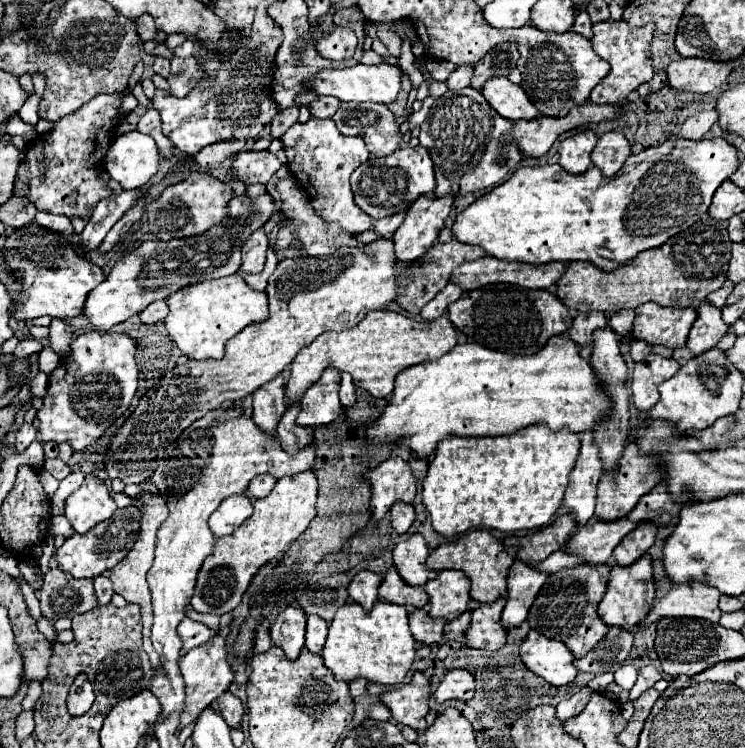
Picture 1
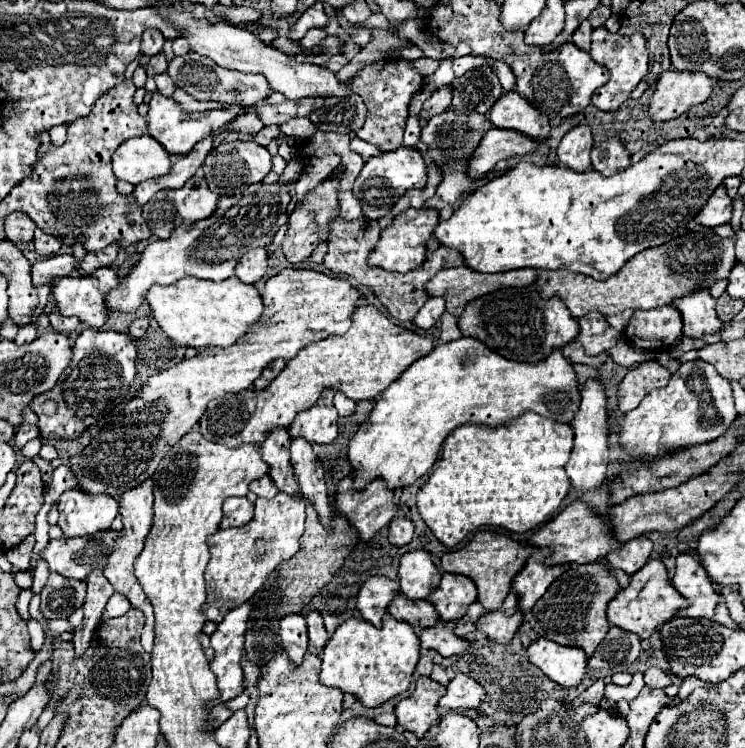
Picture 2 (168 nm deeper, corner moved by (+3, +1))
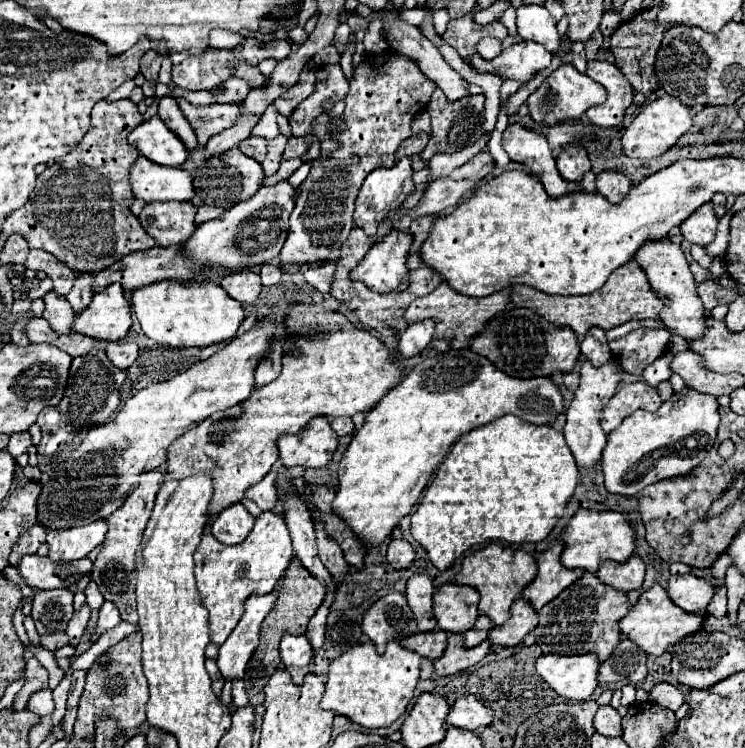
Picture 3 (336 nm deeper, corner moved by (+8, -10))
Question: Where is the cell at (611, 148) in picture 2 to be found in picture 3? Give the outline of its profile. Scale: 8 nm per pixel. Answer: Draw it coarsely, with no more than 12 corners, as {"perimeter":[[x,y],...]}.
{"perimeter":[[619,171],[597,175],[597,191],[611,203],[627,197],[631,183]]}

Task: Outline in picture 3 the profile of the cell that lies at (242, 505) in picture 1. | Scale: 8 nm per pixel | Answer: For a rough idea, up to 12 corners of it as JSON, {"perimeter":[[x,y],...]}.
{"perimeter":[[235,503],[215,519],[211,533],[223,545],[237,545],[255,517]]}

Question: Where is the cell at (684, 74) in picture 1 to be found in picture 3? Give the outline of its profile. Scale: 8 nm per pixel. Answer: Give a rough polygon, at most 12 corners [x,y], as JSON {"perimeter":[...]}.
{"perimeter":[[669,95],[645,105],[623,153],[653,159],[691,129],[691,107]]}

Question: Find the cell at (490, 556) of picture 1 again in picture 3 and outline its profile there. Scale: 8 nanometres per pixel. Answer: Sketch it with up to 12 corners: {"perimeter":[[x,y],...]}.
{"perimeter":[[491,543],[463,559],[455,581],[475,587],[495,625],[535,579],[529,553]]}

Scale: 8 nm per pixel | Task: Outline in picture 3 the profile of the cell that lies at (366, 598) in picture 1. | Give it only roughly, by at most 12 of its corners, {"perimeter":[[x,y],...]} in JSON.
{"perimeter":[[405,595],[379,599],[363,633],[379,653],[393,639],[417,635]]}

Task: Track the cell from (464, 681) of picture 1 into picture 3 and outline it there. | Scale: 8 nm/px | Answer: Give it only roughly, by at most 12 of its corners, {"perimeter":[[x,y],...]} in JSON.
{"perimeter":[[473,695],[451,705],[447,723],[477,731],[493,723],[493,711]]}

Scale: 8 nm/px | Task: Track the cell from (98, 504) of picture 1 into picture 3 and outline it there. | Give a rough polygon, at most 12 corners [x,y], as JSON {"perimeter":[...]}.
{"perimeter":[[105,519],[49,531],[47,557],[77,561],[105,539]]}

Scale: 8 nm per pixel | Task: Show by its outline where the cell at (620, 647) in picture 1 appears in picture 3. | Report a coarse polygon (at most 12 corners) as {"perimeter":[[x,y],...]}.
{"perimeter":[[625,639],[601,663],[599,683],[637,685],[647,653]]}

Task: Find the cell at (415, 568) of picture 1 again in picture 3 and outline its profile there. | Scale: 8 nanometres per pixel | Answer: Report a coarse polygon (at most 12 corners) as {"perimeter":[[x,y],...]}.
{"perimeter":[[427,575],[407,581],[407,601],[419,631],[437,631]]}

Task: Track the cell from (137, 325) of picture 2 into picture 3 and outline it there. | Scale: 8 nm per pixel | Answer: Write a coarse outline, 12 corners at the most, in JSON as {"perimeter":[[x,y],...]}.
{"perimeter":[[107,343],[105,353],[117,369],[137,359],[137,343]]}

